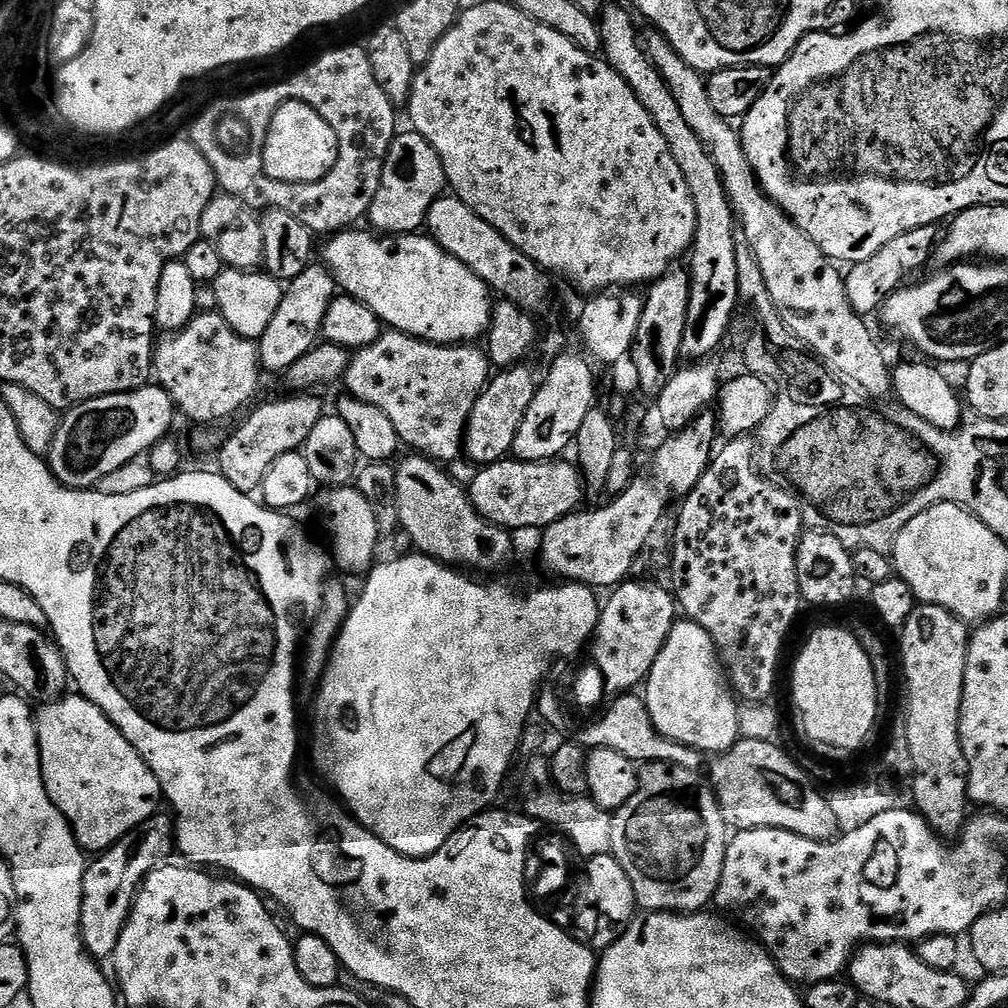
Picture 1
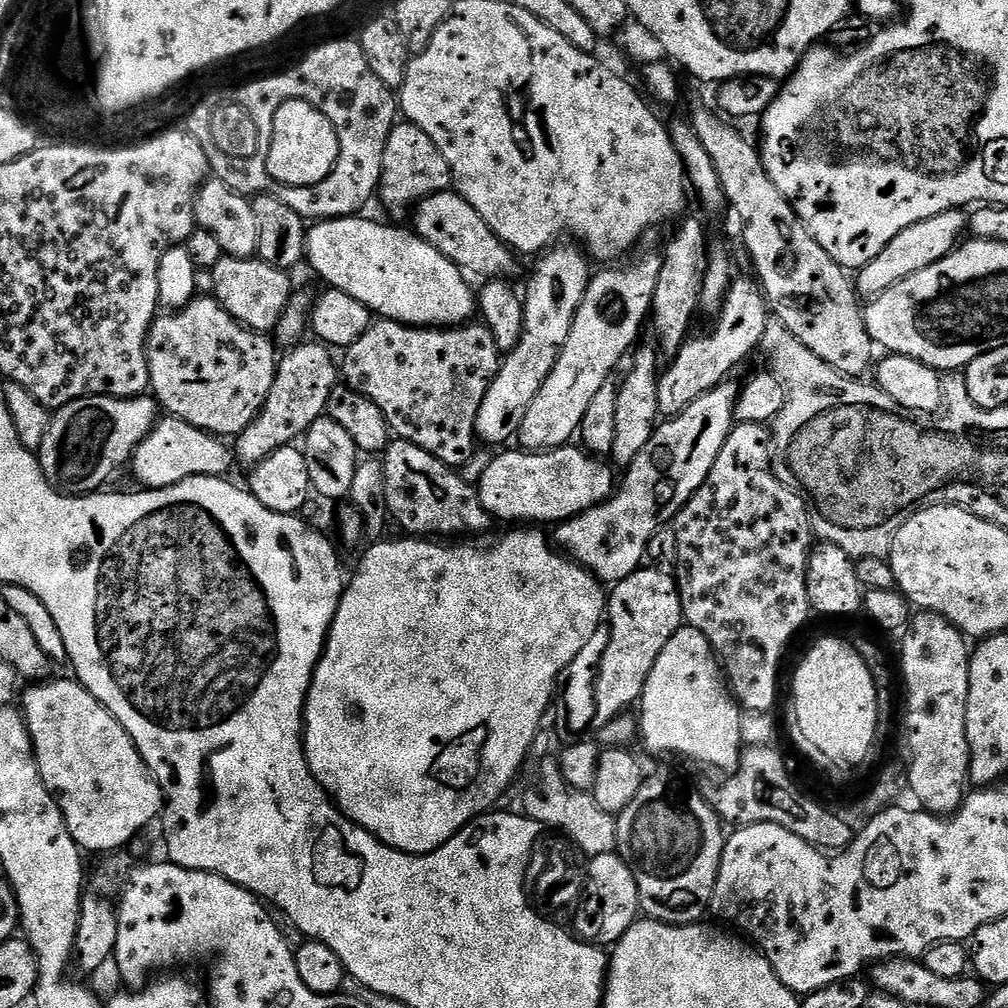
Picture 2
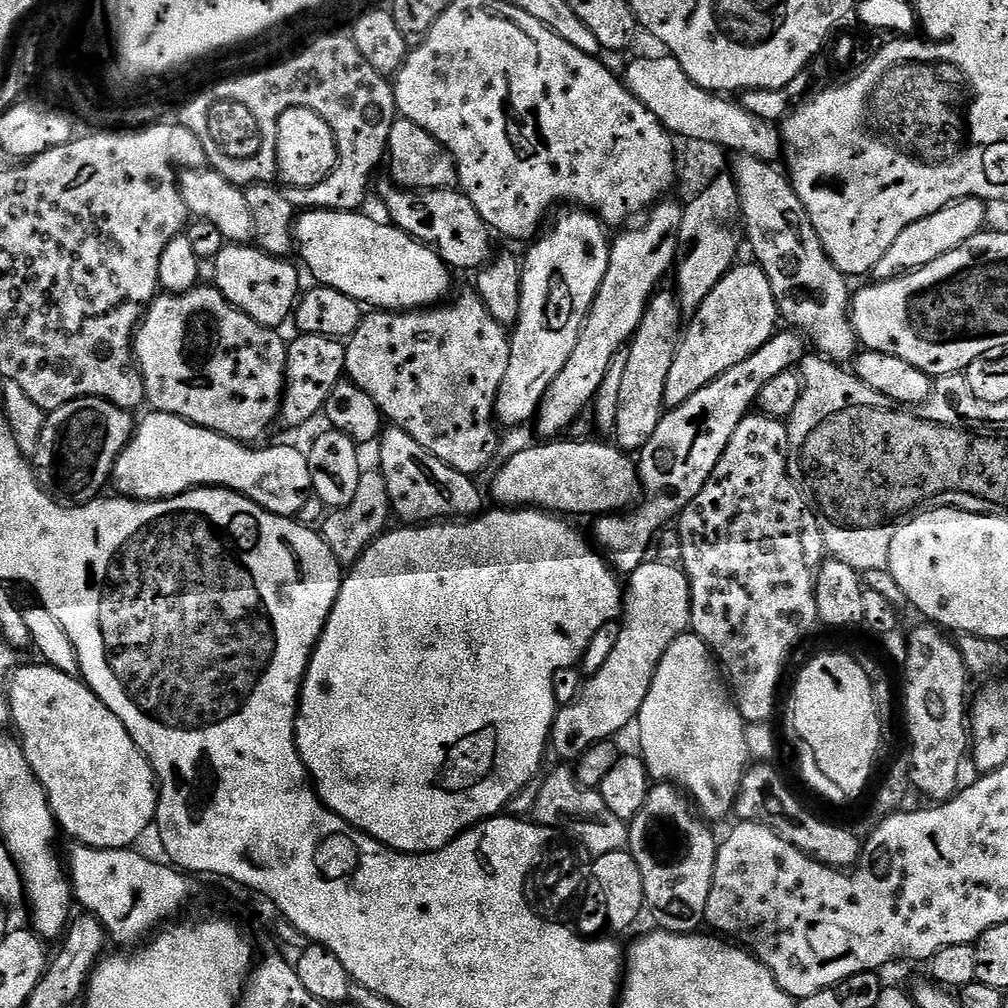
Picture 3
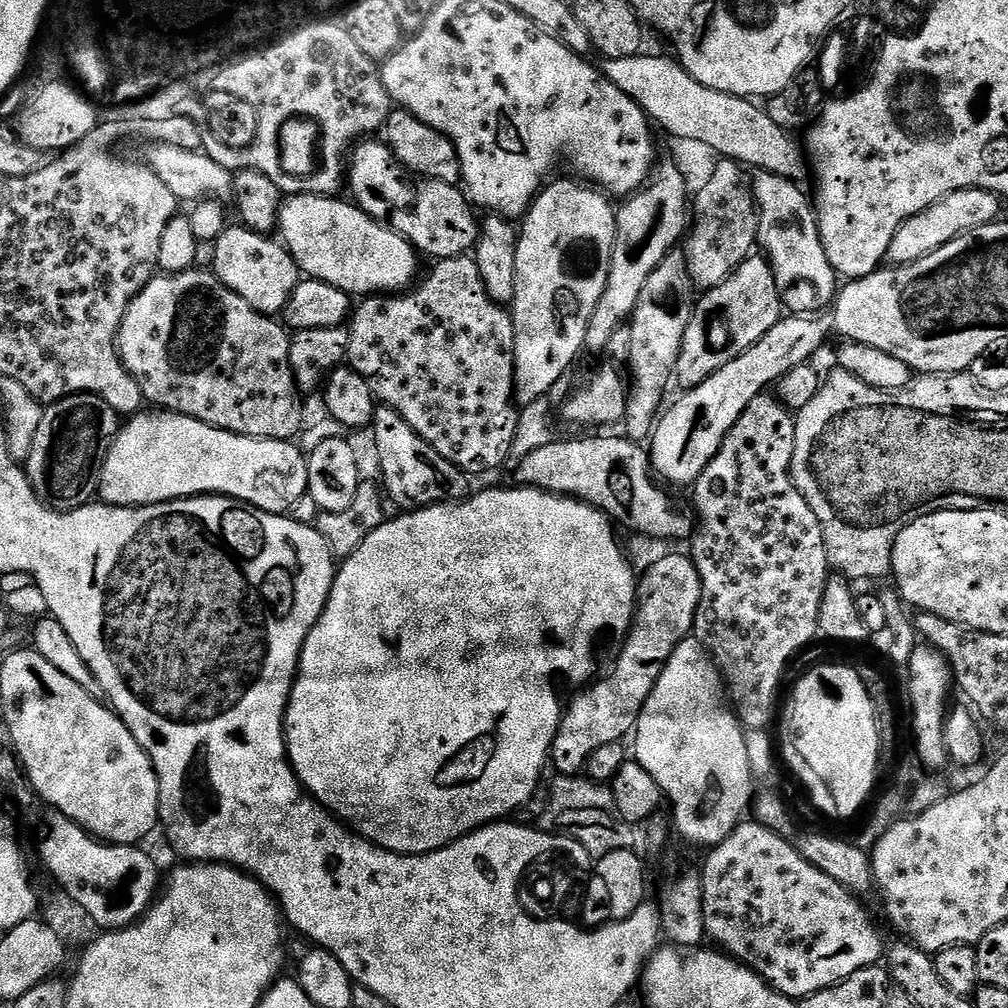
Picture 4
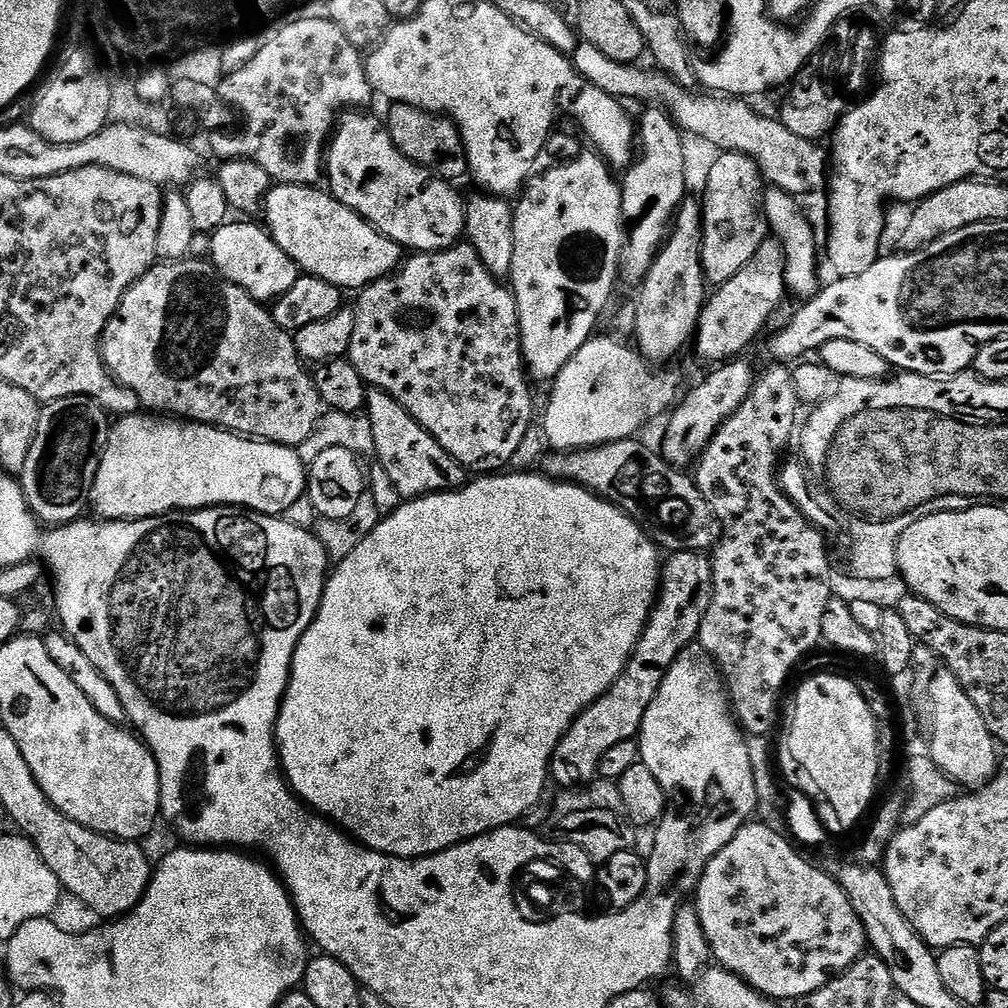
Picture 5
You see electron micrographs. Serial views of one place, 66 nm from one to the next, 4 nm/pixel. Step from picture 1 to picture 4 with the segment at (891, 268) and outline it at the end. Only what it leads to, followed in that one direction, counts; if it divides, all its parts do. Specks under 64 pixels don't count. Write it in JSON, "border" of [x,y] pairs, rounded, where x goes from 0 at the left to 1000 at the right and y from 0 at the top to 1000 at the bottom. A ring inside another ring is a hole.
{"border":[[[959,187],[946,192],[938,192],[927,204],[919,204],[911,212],[902,214],[893,222],[893,226],[883,236],[883,244],[877,253],[878,259],[884,265],[899,264],[903,260],[911,260],[911,256],[919,256],[919,252],[927,252],[931,244],[938,244],[946,236],[966,228],[970,224],[978,224],[989,217],[992,210],[993,195],[982,188]]]}

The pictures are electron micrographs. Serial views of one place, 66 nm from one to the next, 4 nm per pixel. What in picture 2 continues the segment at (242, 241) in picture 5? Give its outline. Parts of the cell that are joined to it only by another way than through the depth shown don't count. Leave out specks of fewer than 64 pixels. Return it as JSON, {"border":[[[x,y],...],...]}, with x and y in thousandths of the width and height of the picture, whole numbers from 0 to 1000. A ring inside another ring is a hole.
{"border":[[[222,253],[208,267],[208,274],[210,274],[211,286],[209,289],[212,291],[213,297],[217,298],[218,303],[236,320],[250,326],[251,329],[269,330],[273,326],[274,320],[280,315],[292,289],[289,278],[291,275],[287,271],[268,264],[257,256],[245,258]]]}

